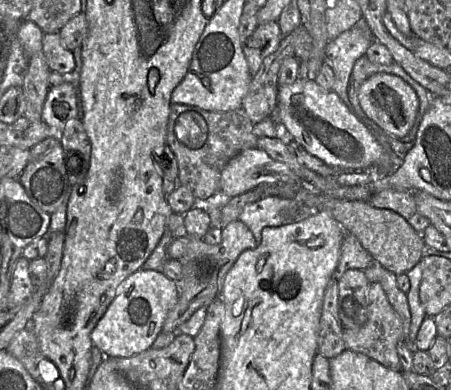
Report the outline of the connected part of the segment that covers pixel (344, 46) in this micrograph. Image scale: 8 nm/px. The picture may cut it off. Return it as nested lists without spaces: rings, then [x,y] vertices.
[[[359,20],[351,29],[329,40],[325,49],[325,61],[329,61],[335,80],[332,90],[351,109],[348,99],[348,82],[355,61],[366,54],[373,35],[366,21]]]

